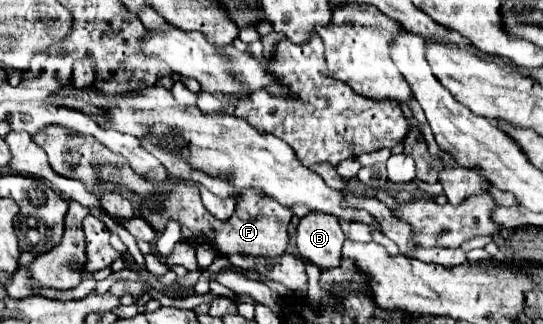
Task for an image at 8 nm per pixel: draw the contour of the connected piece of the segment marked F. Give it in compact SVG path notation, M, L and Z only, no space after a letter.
M187 181L173 183L173 189L167 193L159 193L159 205L149 205L147 201L141 203L139 215L157 231L165 231L167 221L177 221L181 225L183 241L189 243L209 243L215 245L223 255L243 253L253 257L277 257L285 253L289 237L287 237L287 225L293 217L293 211L289 207L281 207L275 199L259 193L257 199L253 199L253 191L247 191L239 197L239 203L235 207L235 213L229 221L219 221L217 217L209 215L205 211L199 191L191 191Z

